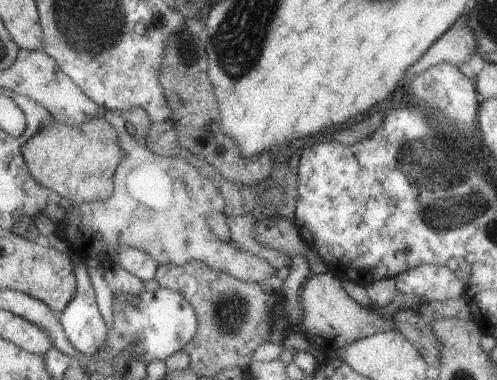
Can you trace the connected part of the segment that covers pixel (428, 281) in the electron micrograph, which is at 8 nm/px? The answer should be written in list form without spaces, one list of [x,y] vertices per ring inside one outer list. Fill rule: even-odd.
[[[419,263],[416,268],[402,271],[393,279],[397,292],[427,301],[457,299],[465,290],[453,271],[430,263]]]

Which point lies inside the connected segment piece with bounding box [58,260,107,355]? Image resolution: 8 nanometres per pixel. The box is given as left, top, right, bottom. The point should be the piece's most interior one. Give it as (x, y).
(82, 325)

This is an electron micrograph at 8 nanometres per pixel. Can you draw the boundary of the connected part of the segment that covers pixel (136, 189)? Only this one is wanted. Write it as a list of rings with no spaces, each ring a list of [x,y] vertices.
[[[133,107],[131,110],[124,111],[117,109],[105,109],[103,118],[105,118],[105,120],[107,120],[107,122],[117,131],[117,136],[119,138],[118,142],[124,150],[123,158],[121,158],[121,162],[119,162],[119,164],[117,164],[117,168],[115,168],[113,175],[113,194],[111,194],[107,200],[91,201],[88,203],[81,202],[81,204],[72,203],[71,208],[67,211],[67,216],[65,216],[64,222],[60,224],[60,230],[63,237],[70,245],[71,252],[81,255],[83,259],[96,258],[105,267],[113,262],[118,262],[117,248],[119,248],[119,246],[131,246],[139,248],[143,250],[143,252],[147,252],[147,254],[149,254],[149,256],[151,256],[157,264],[173,264],[175,266],[179,266],[181,264],[185,264],[185,262],[189,262],[189,260],[199,260],[199,262],[207,264],[209,268],[213,268],[213,270],[217,270],[217,272],[224,272],[236,280],[252,281],[255,283],[271,276],[271,274],[275,275],[277,273],[277,270],[269,266],[265,259],[258,258],[256,255],[247,251],[242,251],[241,249],[235,250],[231,244],[219,240],[219,238],[211,232],[209,224],[207,224],[207,214],[209,214],[209,212],[223,212],[224,204],[223,198],[221,198],[221,192],[219,192],[219,190],[215,190],[213,182],[211,182],[209,178],[201,176],[201,174],[199,174],[199,170],[197,170],[195,166],[191,166],[191,164],[189,164],[186,160],[181,160],[181,158],[177,157],[156,156],[144,146],[144,138],[147,136],[147,131],[149,130],[149,125],[151,122],[143,108]]]

